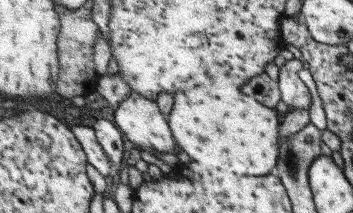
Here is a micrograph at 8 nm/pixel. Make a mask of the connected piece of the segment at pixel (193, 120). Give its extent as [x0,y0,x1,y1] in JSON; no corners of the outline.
[171,86,277,176]

